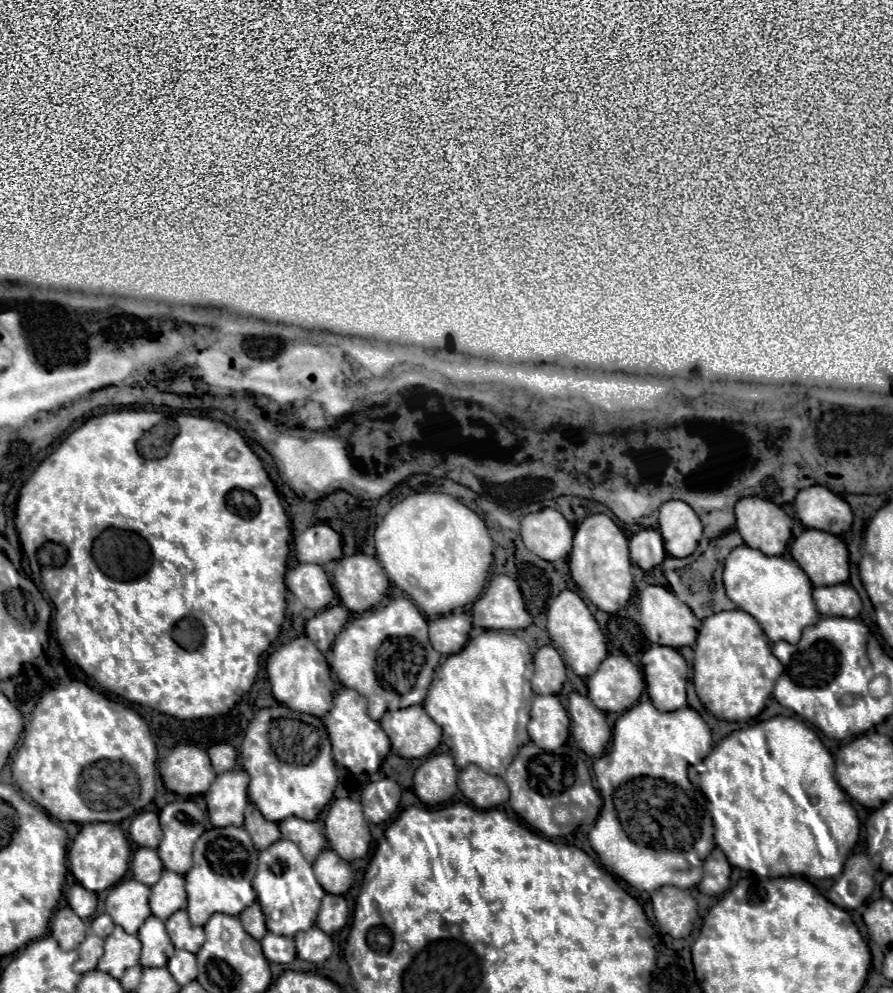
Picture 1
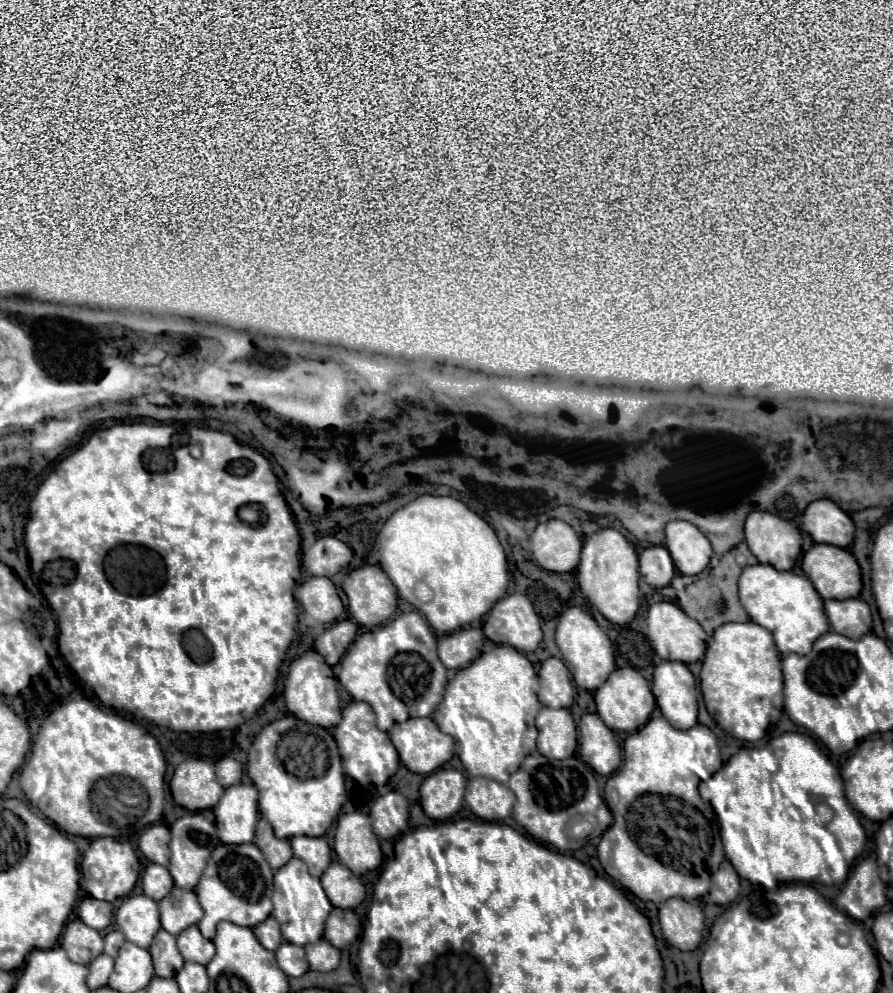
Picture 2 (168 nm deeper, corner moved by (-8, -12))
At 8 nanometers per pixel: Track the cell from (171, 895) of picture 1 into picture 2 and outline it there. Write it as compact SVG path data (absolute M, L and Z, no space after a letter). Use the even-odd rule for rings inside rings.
M174 887L172 893L160 901L160 923L172 935L178 935L190 925L196 925L200 917L202 909L194 891Z

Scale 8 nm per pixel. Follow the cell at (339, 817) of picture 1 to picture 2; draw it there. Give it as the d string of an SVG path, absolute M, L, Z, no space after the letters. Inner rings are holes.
M358 811L340 815L334 835L334 851L356 875L376 869L382 863L382 851L378 837L372 831L372 819Z

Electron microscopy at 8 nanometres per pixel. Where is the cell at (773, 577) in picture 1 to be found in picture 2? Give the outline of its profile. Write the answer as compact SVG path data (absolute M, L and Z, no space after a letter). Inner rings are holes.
M768 563L748 565L738 579L740 603L750 619L774 635L774 643L782 655L810 653L812 643L828 631L828 619L822 609L822 597L804 574L776 571Z

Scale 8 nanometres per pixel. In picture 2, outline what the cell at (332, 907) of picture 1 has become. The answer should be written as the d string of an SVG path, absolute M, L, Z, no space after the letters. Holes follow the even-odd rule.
M334 907L326 921L324 939L336 945L338 949L342 949L354 943L358 939L358 933L360 933L360 919L356 917L356 913L350 909Z

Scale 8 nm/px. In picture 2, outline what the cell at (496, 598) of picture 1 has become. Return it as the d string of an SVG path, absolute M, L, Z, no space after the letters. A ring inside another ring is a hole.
M512 593L500 599L482 627L484 635L498 645L512 645L518 651L534 651L542 641L540 619L526 595Z

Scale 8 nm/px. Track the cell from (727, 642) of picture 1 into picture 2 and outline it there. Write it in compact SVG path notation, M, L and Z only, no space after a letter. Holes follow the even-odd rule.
M752 621L720 625L702 660L700 687L708 713L730 735L742 741L758 741L782 713L784 681L780 653L772 633Z

